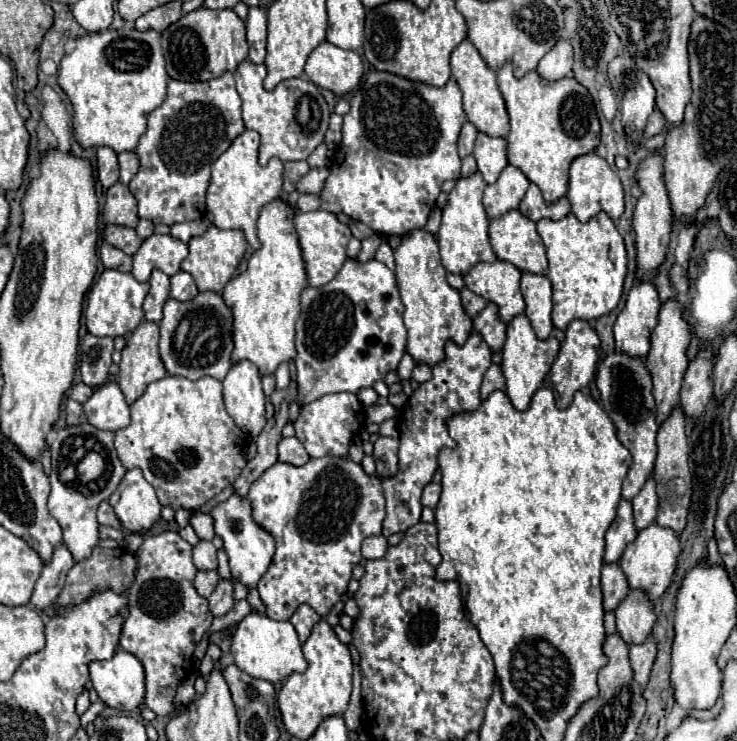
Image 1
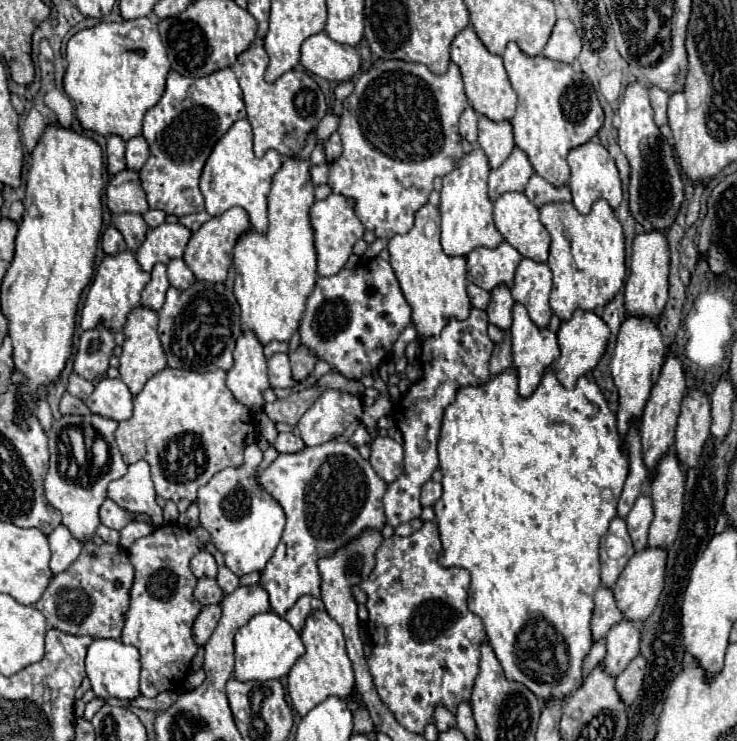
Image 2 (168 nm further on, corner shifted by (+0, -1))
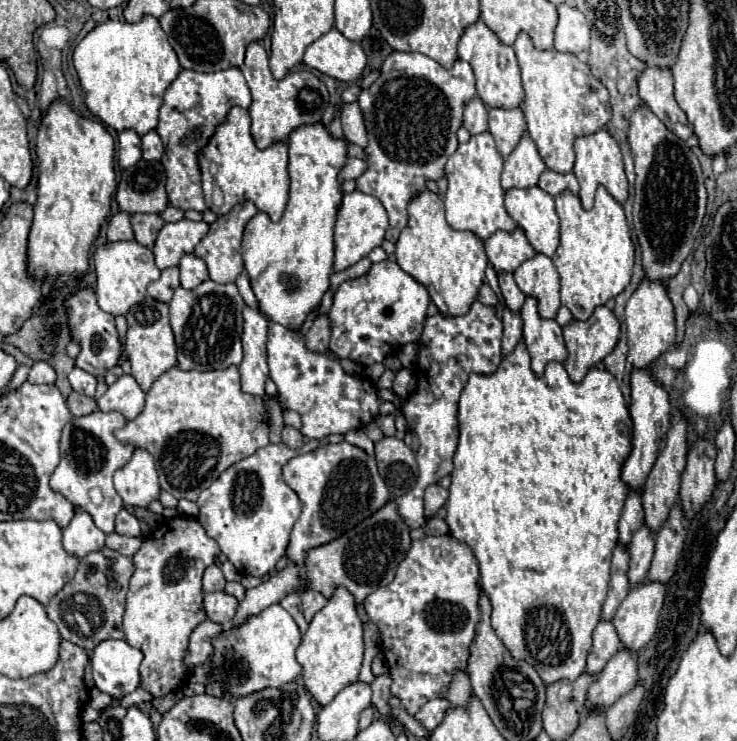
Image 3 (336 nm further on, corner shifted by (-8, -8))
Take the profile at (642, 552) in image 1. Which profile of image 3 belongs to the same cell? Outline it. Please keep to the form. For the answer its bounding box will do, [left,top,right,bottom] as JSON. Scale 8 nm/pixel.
[613,582,665,652]

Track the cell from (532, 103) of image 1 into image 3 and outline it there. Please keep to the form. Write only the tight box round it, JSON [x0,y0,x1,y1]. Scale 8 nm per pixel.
[513,32,611,172]

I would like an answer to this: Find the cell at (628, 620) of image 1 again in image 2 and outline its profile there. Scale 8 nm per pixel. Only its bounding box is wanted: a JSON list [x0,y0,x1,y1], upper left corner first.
[605,621,641,675]

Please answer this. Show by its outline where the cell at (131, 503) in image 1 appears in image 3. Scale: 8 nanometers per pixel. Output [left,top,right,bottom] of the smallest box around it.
[115,448,159,508]

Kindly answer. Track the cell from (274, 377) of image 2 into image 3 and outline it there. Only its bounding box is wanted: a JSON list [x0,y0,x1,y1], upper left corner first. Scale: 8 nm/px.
[267,322,379,440]

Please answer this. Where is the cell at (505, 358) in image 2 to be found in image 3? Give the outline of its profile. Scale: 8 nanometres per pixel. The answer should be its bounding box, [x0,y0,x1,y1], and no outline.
[503,308,521,354]

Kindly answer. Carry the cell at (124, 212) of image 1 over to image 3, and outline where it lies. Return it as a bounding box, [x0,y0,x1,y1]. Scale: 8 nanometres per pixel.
[117,160,169,214]

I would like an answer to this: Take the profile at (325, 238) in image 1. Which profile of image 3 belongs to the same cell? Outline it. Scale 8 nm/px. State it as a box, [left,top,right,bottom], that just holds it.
[335,190,389,272]

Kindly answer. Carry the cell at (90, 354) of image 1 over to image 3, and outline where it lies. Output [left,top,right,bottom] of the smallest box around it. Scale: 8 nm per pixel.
[63,286,123,376]

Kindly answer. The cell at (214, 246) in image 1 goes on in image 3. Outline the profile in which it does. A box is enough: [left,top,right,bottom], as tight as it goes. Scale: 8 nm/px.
[195,200,257,284]

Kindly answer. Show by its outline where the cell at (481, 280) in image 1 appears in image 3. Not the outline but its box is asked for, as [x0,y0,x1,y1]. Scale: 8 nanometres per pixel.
[485,228,537,272]

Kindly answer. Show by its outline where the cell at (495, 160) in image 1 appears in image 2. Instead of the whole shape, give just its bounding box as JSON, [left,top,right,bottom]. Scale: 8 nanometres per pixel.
[479,117,513,169]

